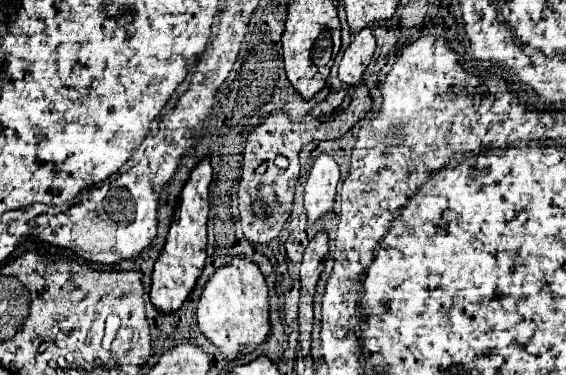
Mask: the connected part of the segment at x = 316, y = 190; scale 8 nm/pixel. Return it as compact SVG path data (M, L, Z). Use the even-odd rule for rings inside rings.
M322 153L316 159L304 187L306 189L304 209L310 225L334 209L338 179L340 179L340 173L334 157Z

